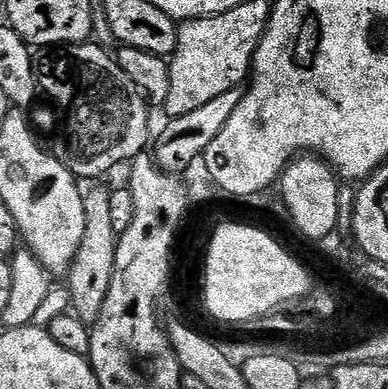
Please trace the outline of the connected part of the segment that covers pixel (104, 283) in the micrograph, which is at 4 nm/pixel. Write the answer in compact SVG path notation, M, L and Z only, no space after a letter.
M100 183L84 194L85 227L79 253L67 272L67 286L70 293L70 306L78 319L92 327L101 319L103 303L106 301L111 281L114 277L115 257L117 256L117 236L111 222L112 190Z

